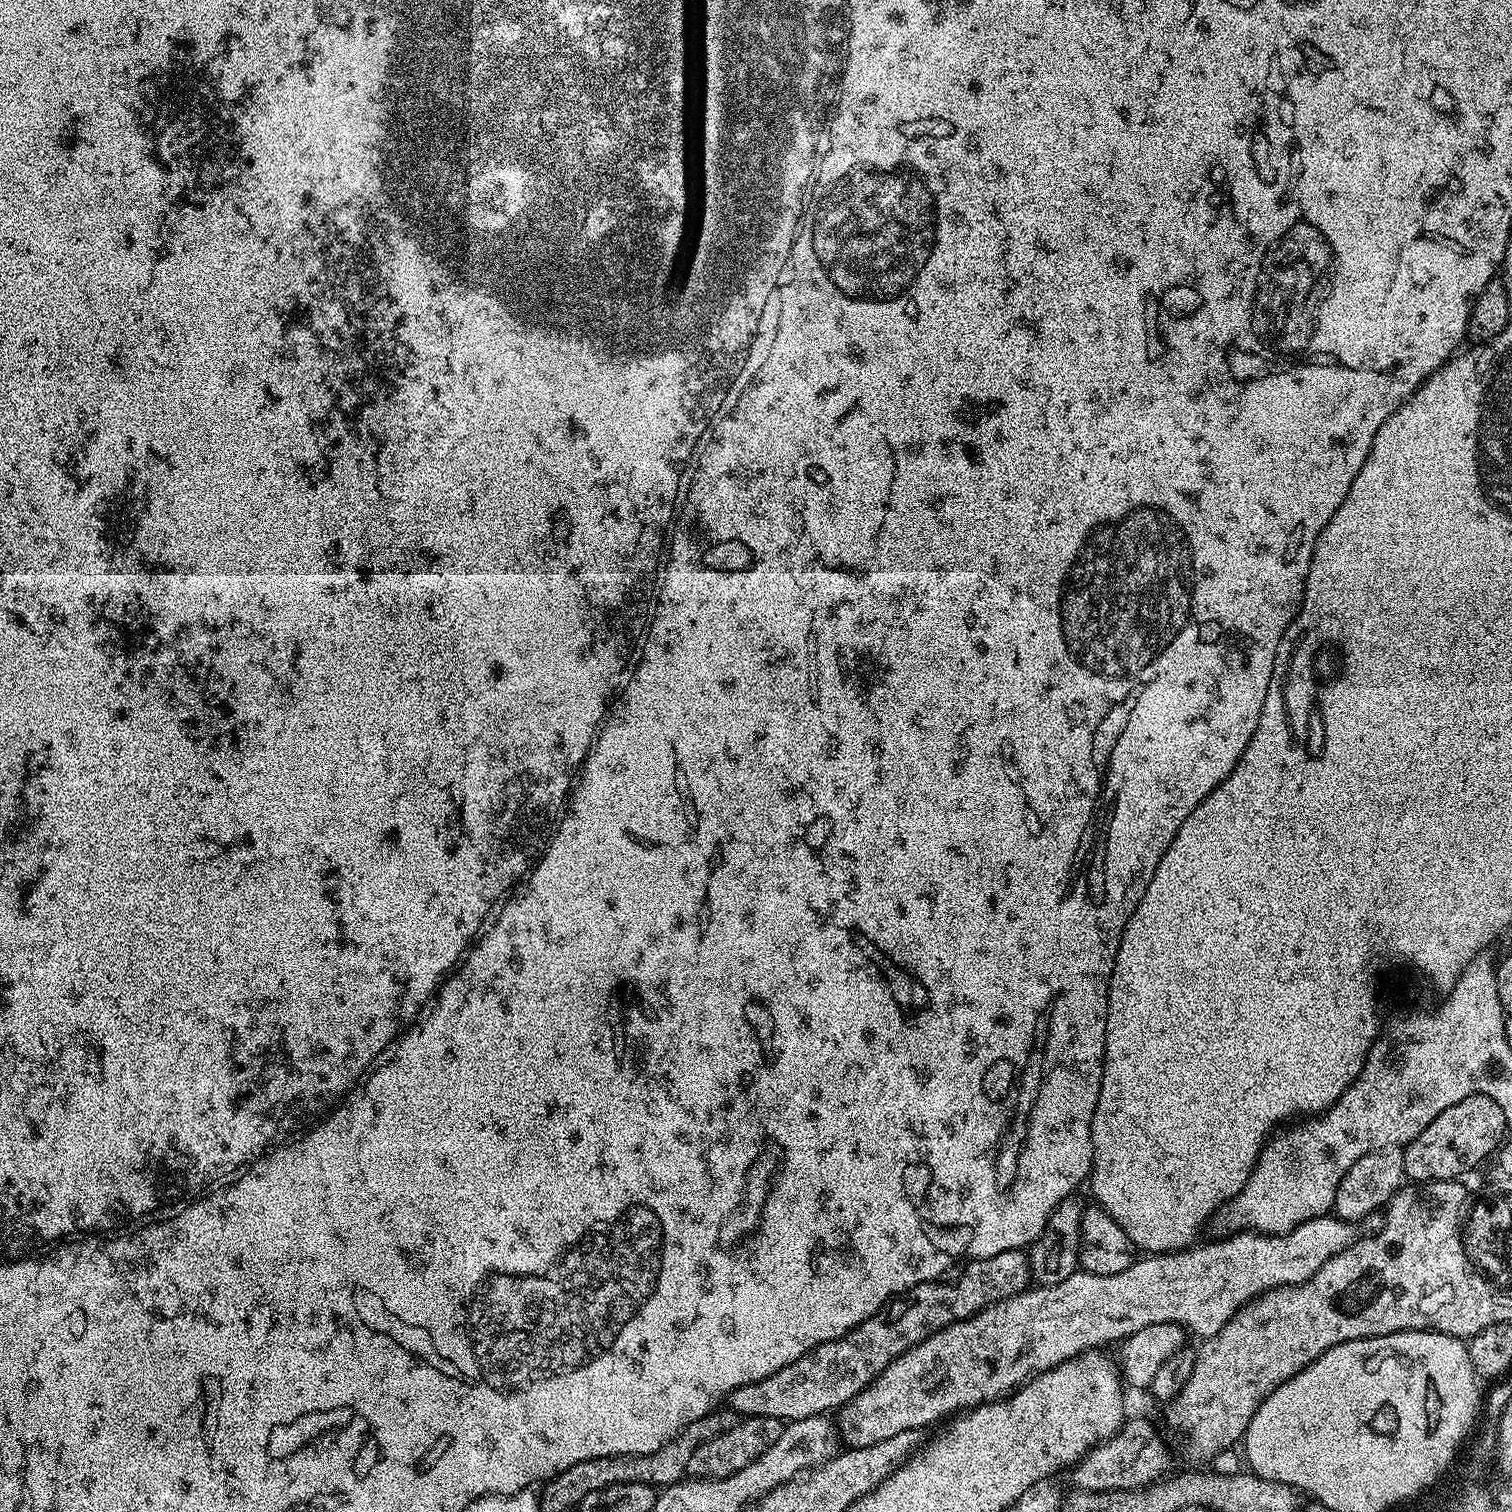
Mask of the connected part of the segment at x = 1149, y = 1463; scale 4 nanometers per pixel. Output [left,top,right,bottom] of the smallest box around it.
[1072,1419,1172,1492]

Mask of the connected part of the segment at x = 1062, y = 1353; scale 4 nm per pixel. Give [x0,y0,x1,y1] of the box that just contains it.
[839,1214,1358,1448]

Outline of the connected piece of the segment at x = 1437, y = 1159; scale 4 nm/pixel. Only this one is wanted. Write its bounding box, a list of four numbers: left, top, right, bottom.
[1403,1094,1509,1182]

